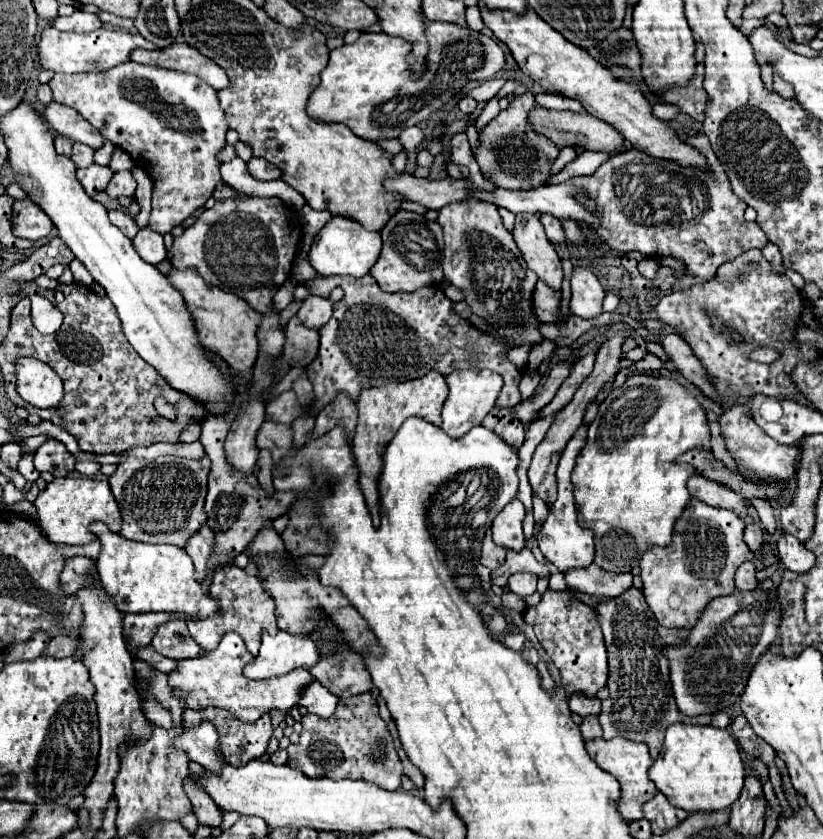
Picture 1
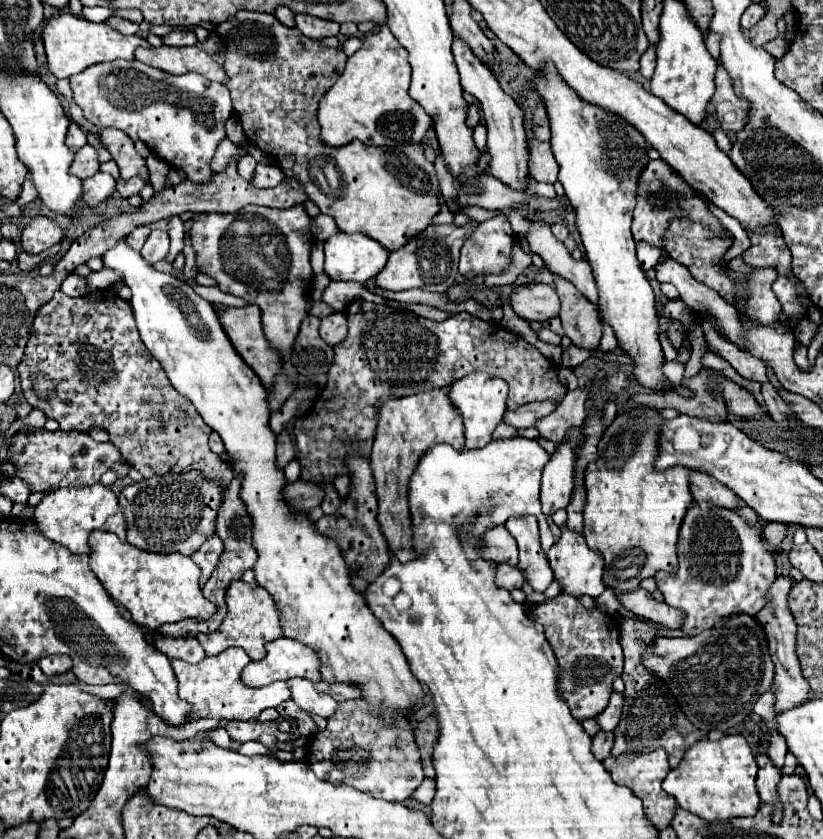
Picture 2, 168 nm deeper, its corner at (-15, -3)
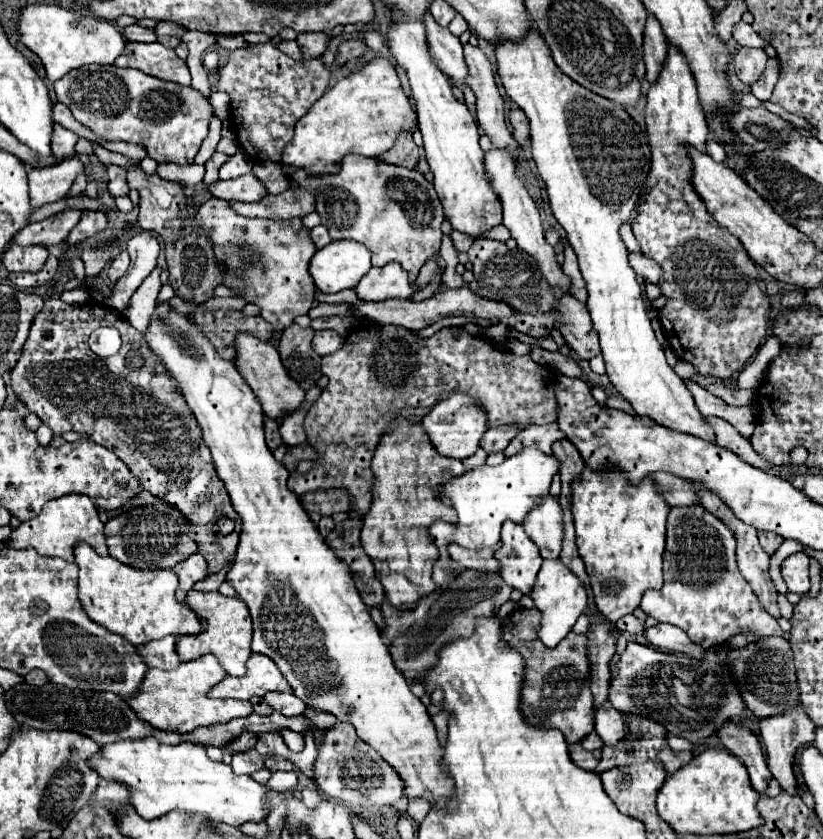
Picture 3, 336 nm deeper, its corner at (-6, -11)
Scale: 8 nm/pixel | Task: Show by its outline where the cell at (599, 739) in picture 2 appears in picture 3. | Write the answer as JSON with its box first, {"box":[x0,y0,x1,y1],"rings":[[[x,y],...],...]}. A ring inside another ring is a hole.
{"box":[570,745,602,771],"rings":[[[572,745],[572,747],[570,747],[570,757],[572,757],[572,761],[574,761],[578,767],[586,769],[586,771],[594,771],[594,769],[596,769],[596,765],[598,765],[598,761],[600,761],[600,753],[602,753],[602,749],[586,751],[586,749],[582,749],[580,745]]]}

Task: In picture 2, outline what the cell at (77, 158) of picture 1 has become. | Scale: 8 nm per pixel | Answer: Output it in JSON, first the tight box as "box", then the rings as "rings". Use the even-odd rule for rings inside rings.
{"box":[71,145,99,179],"rings":[[[85,145],[75,153],[71,163],[71,175],[79,175],[79,179],[87,179],[99,171],[97,149],[93,145]]]}

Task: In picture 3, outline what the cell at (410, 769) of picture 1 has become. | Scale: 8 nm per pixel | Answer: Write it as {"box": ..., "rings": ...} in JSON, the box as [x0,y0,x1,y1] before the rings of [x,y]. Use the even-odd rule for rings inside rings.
{"box":[432,711,446,745],"rings":[[[440,711],[438,715],[432,717],[434,721],[434,727],[436,727],[436,733],[438,733],[438,743],[444,745],[446,743],[446,713]]]}

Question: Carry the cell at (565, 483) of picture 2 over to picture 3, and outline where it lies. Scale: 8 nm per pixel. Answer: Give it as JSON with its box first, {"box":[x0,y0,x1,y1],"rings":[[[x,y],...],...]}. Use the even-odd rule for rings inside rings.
{"box":[524,493,562,559],"rings":[[[550,493],[530,509],[524,519],[524,531],[538,545],[540,555],[554,559],[562,549],[562,507]]]}

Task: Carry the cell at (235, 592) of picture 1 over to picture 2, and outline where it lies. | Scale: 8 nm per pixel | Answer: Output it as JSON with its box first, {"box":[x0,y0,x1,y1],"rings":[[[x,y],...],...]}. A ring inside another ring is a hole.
{"box":[197,579,281,661],"rings":[[[239,579],[227,587],[225,601],[227,601],[227,617],[223,619],[223,623],[219,625],[217,631],[197,635],[201,647],[205,649],[207,655],[219,655],[221,651],[225,651],[229,647],[241,647],[251,657],[251,661],[261,661],[265,657],[265,643],[269,643],[271,639],[277,639],[281,635],[279,609],[275,605],[273,597],[263,587],[259,587],[255,583],[247,585]]]}

